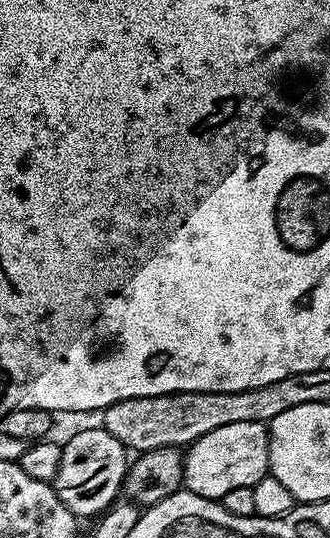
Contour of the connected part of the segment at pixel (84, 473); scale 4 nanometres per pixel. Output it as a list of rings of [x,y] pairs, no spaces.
[[[95,424],[88,430],[77,431],[68,442],[62,443],[62,448],[61,464],[53,483],[61,504],[65,504],[65,508],[69,508],[69,512],[73,512],[79,520],[102,515],[123,490],[129,465],[127,447],[102,425]]]

